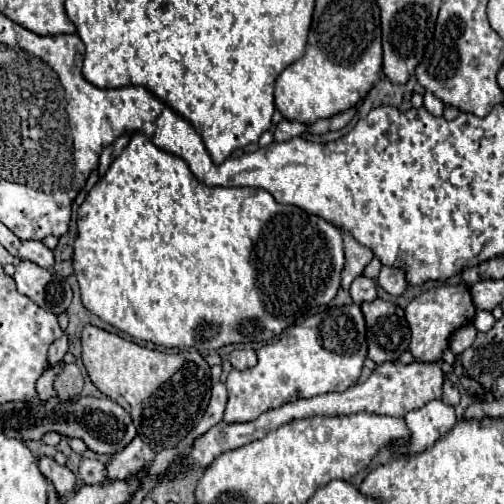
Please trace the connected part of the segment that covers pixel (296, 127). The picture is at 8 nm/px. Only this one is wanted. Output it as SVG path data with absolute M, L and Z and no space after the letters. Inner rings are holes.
M284 118L284 120L276 126L276 130L274 130L274 140L276 140L276 142L286 142L286 140L296 138L296 136L302 136L302 134L308 134L308 126L306 126L306 124Z

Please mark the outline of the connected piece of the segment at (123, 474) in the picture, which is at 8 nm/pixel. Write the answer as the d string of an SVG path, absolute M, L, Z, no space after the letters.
M136 436L122 452L114 454L106 464L106 478L108 480L126 480L132 472L138 472L146 462L154 460L154 452Z

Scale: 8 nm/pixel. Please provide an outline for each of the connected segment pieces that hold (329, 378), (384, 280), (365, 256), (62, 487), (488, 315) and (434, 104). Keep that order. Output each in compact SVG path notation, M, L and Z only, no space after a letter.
M358 304L334 306L288 328L274 342L258 350L258 364L244 372L232 370L226 378L228 406L224 422L250 422L282 404L350 388L364 366L368 352L364 316Z
M382 266L380 276L378 276L378 284L392 296L400 296L408 282L406 282L406 272L402 268L394 268L394 266Z
M342 230L342 240L344 240L344 256L346 256L346 264L342 268L342 288L348 290L352 280L362 276L364 268L368 266L368 262L372 260L372 250L366 248L364 244L358 244L358 240L354 240L354 236L346 230Z
M40 458L40 472L54 484L60 496L70 496L76 486L76 476L66 468L56 464L52 458Z
M478 310L476 312L476 318L474 318L474 326L476 326L476 330L478 332L488 332L492 326L494 326L494 316L492 316L492 312L484 312L484 310Z
M425 92L423 95L423 106L434 116L443 115L445 105L441 100L436 98L431 92Z

